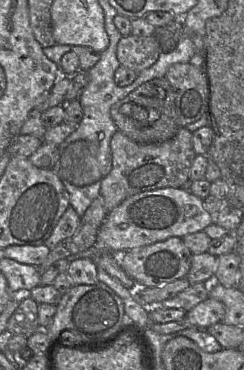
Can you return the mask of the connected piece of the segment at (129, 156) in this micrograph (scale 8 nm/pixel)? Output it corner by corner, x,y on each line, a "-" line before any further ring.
181,127
170,139
159,143
135,142
117,131
111,138
112,167
102,180
100,196
107,212
125,199
145,191
167,187
184,187
190,182
190,168
197,153
192,144
193,132

